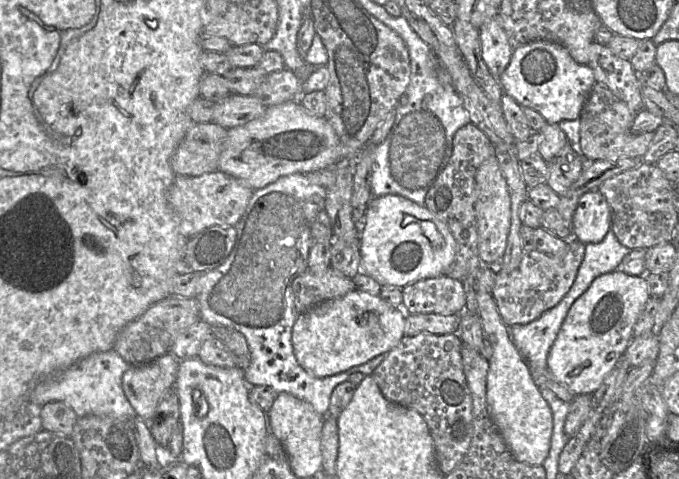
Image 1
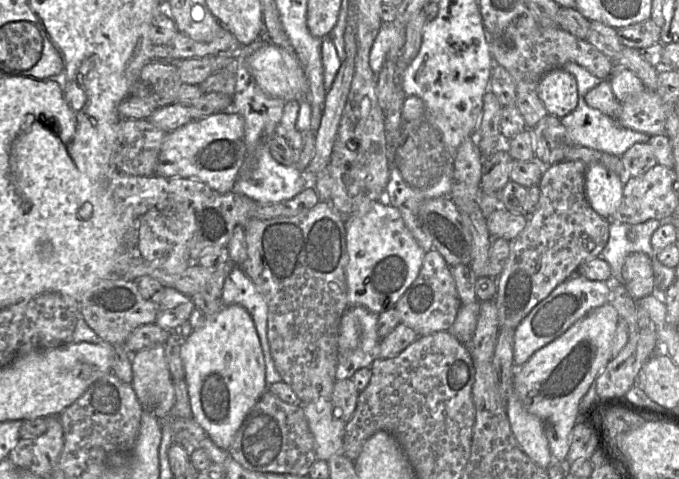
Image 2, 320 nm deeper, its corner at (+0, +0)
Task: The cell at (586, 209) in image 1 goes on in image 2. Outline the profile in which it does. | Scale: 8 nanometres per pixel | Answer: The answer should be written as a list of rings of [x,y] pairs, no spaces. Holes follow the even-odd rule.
[[[599,164],[587,167],[586,197],[590,206],[602,217],[612,218],[622,202],[623,190],[623,180],[612,170]]]

